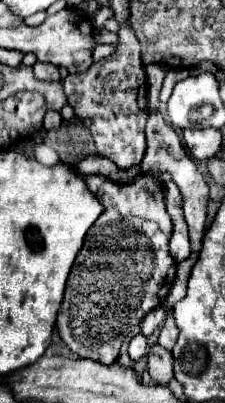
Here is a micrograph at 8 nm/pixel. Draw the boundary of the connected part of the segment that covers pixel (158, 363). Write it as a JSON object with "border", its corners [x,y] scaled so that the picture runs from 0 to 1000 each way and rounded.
{"border":[[[667,854],[658,868],[658,923],[693,953],[738,958],[747,943],[773,933],[764,923],[764,878],[720,868],[702,854]]]}

